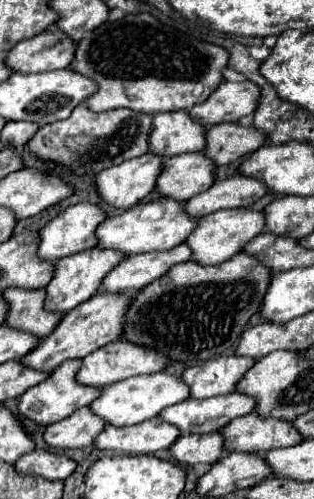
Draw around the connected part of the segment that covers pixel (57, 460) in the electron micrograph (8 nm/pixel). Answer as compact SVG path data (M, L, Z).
M32 450L18 458L16 470L20 474L36 474L48 480L66 480L74 470L76 462L66 454L54 454L48 450Z

